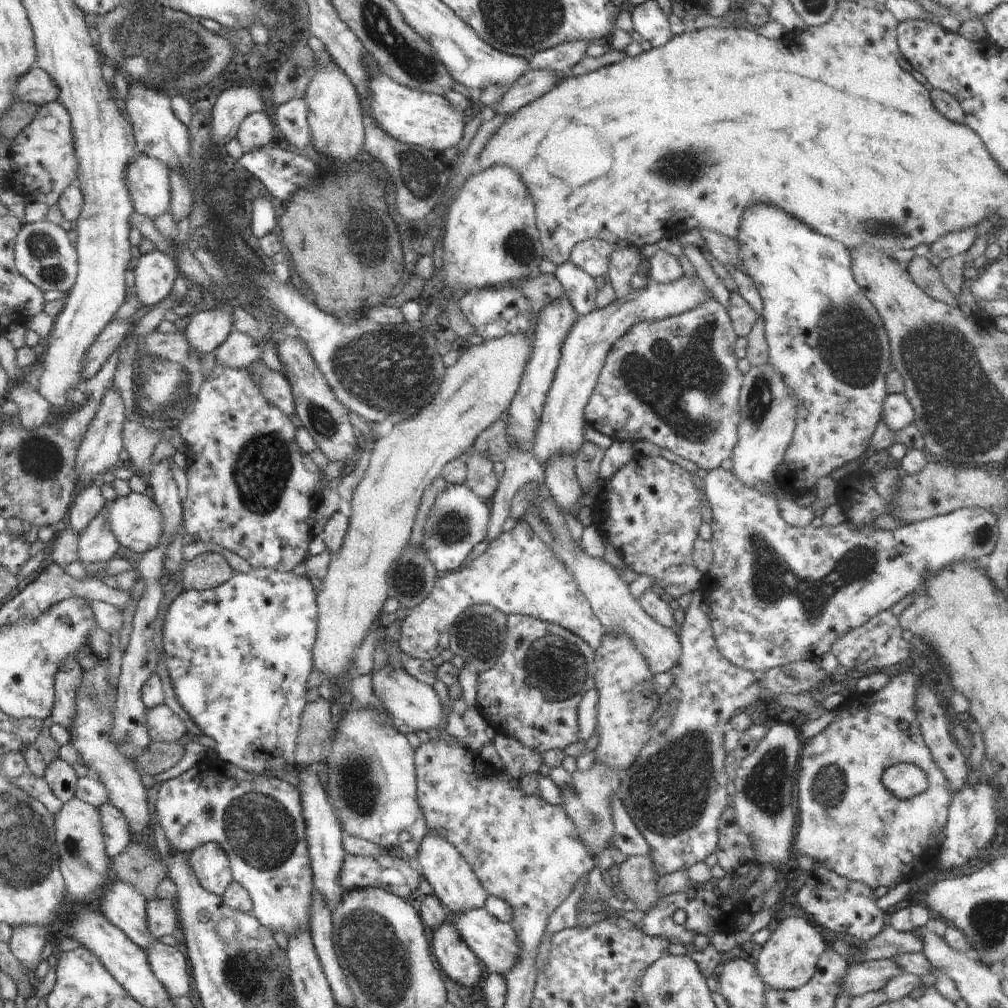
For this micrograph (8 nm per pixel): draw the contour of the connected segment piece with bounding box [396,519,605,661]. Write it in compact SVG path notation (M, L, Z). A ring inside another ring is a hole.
M522 519L513 530L500 533L466 568L437 577L428 598L400 620L401 636L396 644L412 658L431 661L449 648L448 630L456 618L478 603L495 606L505 615L521 614L561 626L577 634L593 651L605 633L572 573Z

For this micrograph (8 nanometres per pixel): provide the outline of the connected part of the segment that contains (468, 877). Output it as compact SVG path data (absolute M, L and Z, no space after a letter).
M427 832L419 844L416 858L422 866L423 875L432 885L433 894L455 915L472 909L484 908L489 894L484 890L466 859L444 837Z

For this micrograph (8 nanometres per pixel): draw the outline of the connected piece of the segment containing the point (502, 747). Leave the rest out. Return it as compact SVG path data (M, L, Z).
M502 733L494 737L493 744L500 756L502 770L510 777L520 780L530 772L539 772L543 753L528 748L516 738Z

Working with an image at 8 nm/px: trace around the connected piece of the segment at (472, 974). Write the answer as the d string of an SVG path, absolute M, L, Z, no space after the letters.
M444 922L433 930L431 952L450 980L466 988L481 986L482 966L478 957L450 923Z

